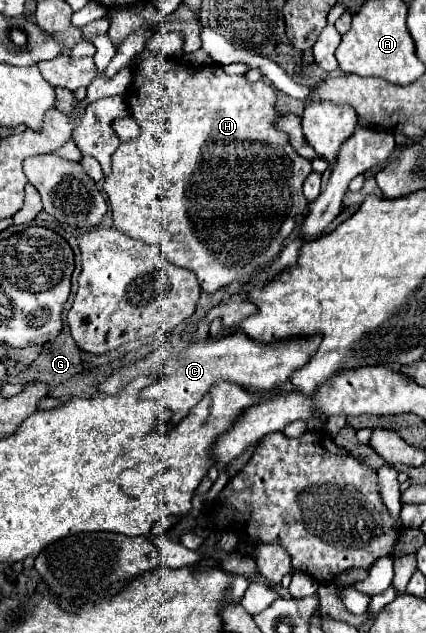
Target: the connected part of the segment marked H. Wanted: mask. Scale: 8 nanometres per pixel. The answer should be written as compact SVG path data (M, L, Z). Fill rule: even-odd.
M141 51L137 55L137 59L139 59L139 63L133 69L133 81L127 87L127 93L123 97L125 97L127 109L129 109L131 117L137 121L141 133L135 139L119 145L119 149L113 155L113 171L105 177L105 183L103 183L107 203L111 205L113 227L117 231L123 231L129 237L141 239L143 243L157 245L169 263L193 271L205 293L215 293L217 289L227 287L229 283L233 283L235 279L239 279L243 275L249 275L255 267L259 267L261 263L271 259L281 249L281 243L295 231L295 227L303 219L303 213L307 207L307 201L303 197L303 181L313 171L311 161L303 159L293 149L287 133L279 133L275 129L275 117L279 117L279 111L275 109L277 93L265 81L249 83L245 79L245 75L227 75L223 71L223 67L215 65L215 63L191 69L187 65L187 61L183 61L181 57L165 57L159 53L149 53L149 51Z

